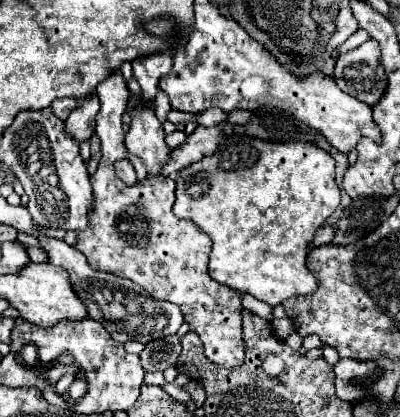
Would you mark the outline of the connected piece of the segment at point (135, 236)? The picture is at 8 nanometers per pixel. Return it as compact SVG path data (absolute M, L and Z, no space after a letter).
M113 71L97 85L101 109L97 113L95 133L101 139L99 169L91 177L93 203L89 213L89 227L77 231L75 249L79 249L95 271L113 273L117 277L139 283L147 295L161 301L171 301L183 311L189 331L197 333L205 347L205 357L221 367L243 365L245 345L241 335L241 297L237 291L219 285L207 273L211 253L211 239L193 221L177 219L173 215L175 181L169 177L165 199L161 201L161 179L147 177L131 187L115 177L113 163L125 159L125 133L121 117L127 111L129 89L121 71Z

